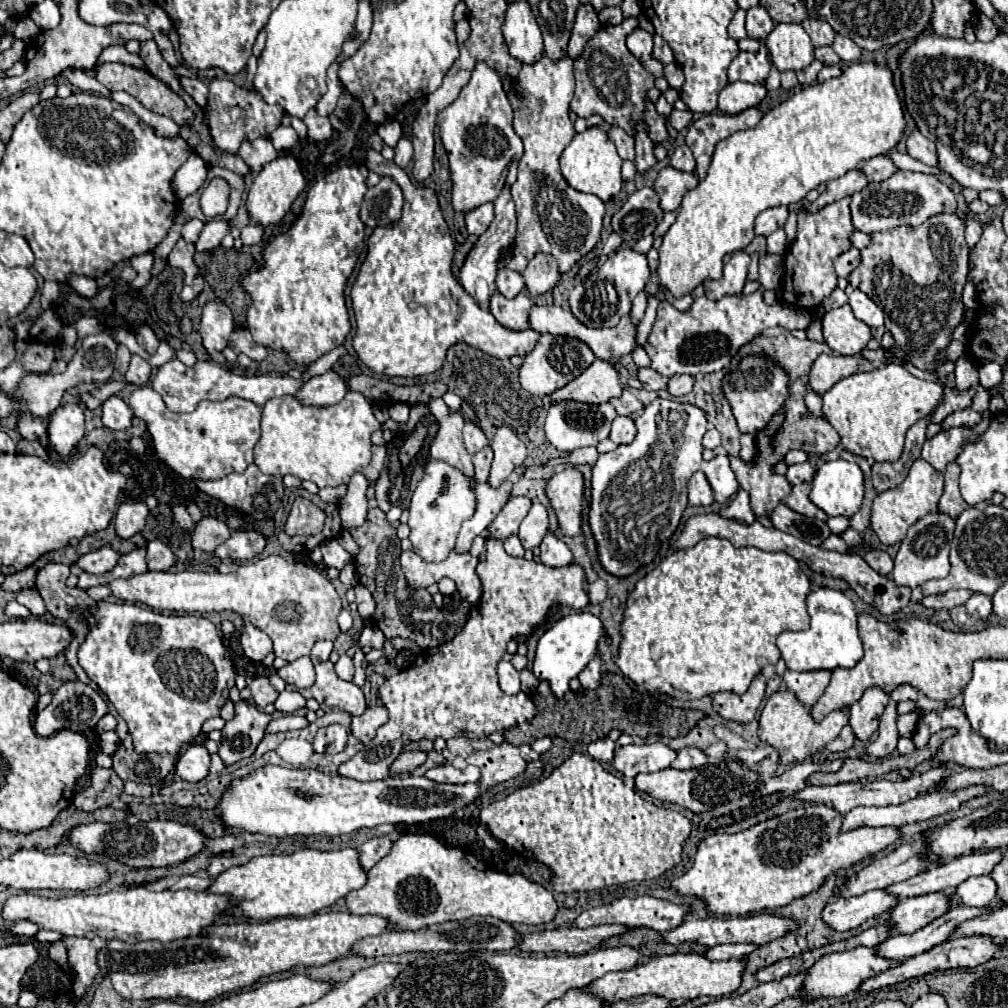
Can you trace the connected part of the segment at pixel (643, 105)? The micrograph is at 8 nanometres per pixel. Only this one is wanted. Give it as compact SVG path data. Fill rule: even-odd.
M626 18L618 26L602 26L594 38L588 40L584 54L574 62L576 92L570 102L570 110L578 116L588 118L590 114L600 114L608 124L620 126L626 134L636 134L636 124L644 122L646 132L654 144L660 144L668 138L666 116L658 116L654 104L648 100L648 90L654 86L654 76L626 50L626 36L638 28L636 18Z

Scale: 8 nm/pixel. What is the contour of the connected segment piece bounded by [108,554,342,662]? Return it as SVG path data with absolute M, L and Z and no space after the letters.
M268 556L240 564L236 572L144 572L132 578L118 578L108 584L112 594L124 602L146 604L152 610L168 612L214 612L234 610L244 622L254 624L274 642L274 654L288 662L308 656L314 642L336 640L340 630L336 616L342 600L336 588L316 568L302 562L286 562L282 556Z

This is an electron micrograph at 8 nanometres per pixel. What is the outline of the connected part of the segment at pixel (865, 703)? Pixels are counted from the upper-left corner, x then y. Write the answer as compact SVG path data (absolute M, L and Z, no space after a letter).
M870 688L854 706L850 706L848 724L852 726L854 736L858 740L866 742L872 738L872 734L878 730L878 720L884 714L884 708L888 702L890 702L890 696L884 690Z

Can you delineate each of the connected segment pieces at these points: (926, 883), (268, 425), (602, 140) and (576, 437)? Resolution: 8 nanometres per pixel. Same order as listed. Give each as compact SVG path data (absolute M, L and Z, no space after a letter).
M992 850L984 854L968 854L954 858L946 864L938 864L926 872L920 872L904 882L892 884L886 892L892 892L896 898L912 898L932 892L948 892L962 884L970 876L984 876L990 874L992 868L1002 860L1002 850Z
M349 390L340 404L328 408L302 406L292 396L272 398L264 404L262 436L254 448L254 464L264 474L294 474L320 488L348 484L352 474L370 462L370 434L378 428L380 422L360 392Z
M588 128L588 130L576 134L574 140L566 146L566 150L560 156L560 170L562 170L564 180L574 190L594 194L604 202L610 200L612 196L616 196L622 188L620 166L622 166L622 158L618 156L616 146L610 142L606 132L600 128Z
M558 402L558 404L552 404L548 410L544 432L546 432L548 442L556 450L572 452L584 446L598 446L598 442L606 440L610 436L610 426L616 416L618 414L612 404L592 406L592 404L580 404L580 402Z

